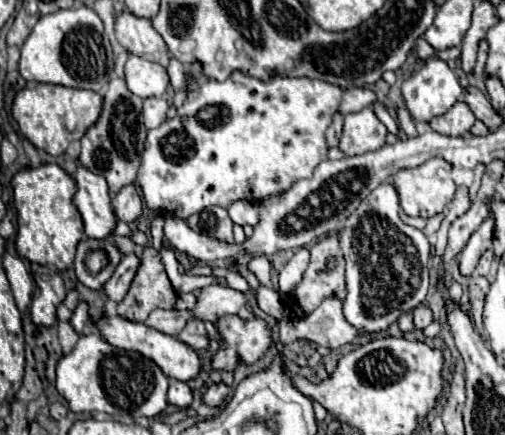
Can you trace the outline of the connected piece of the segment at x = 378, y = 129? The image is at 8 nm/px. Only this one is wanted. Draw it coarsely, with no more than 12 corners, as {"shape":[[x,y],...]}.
{"shape":[[372,108],[346,114],[338,148],[356,156],[382,148],[386,126]]}

